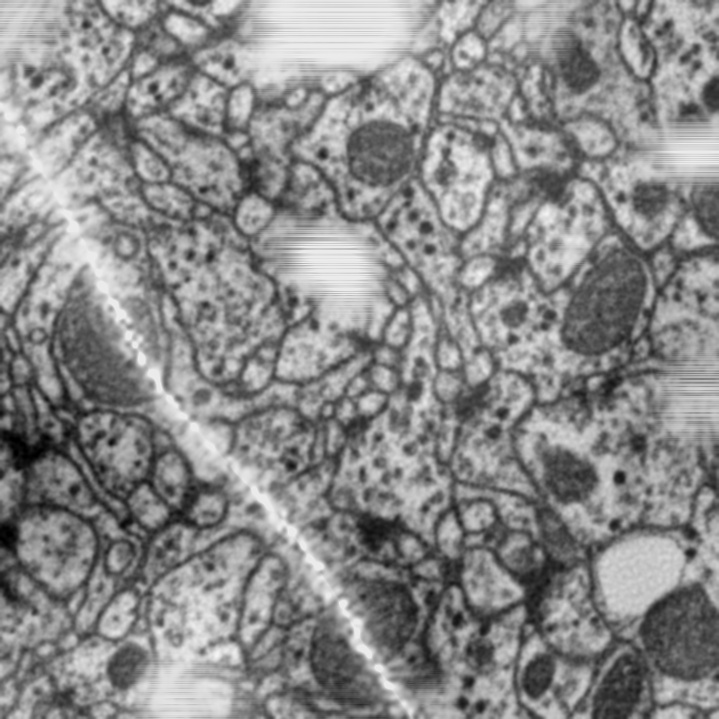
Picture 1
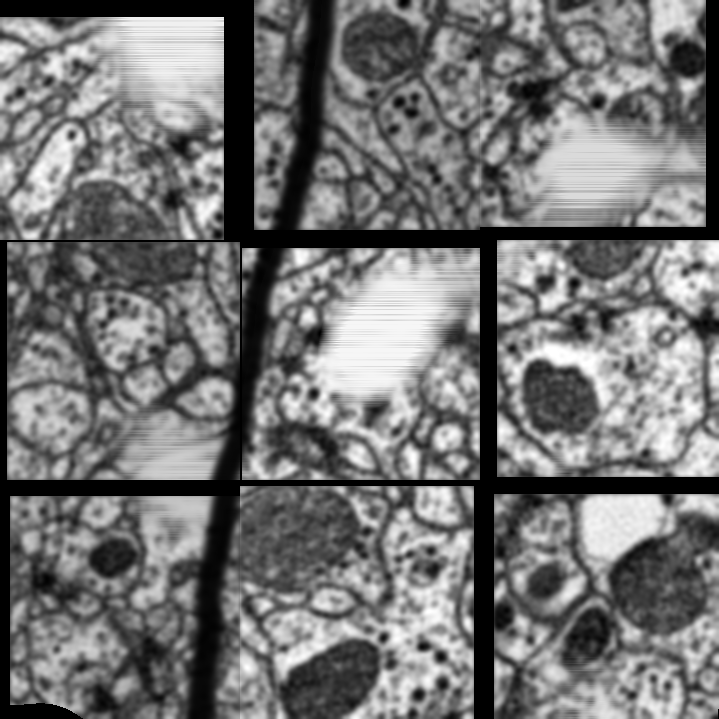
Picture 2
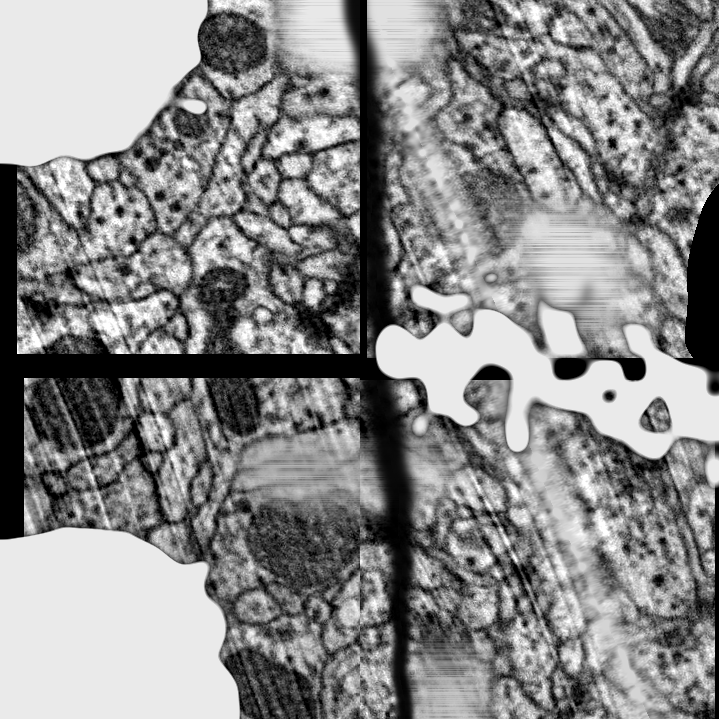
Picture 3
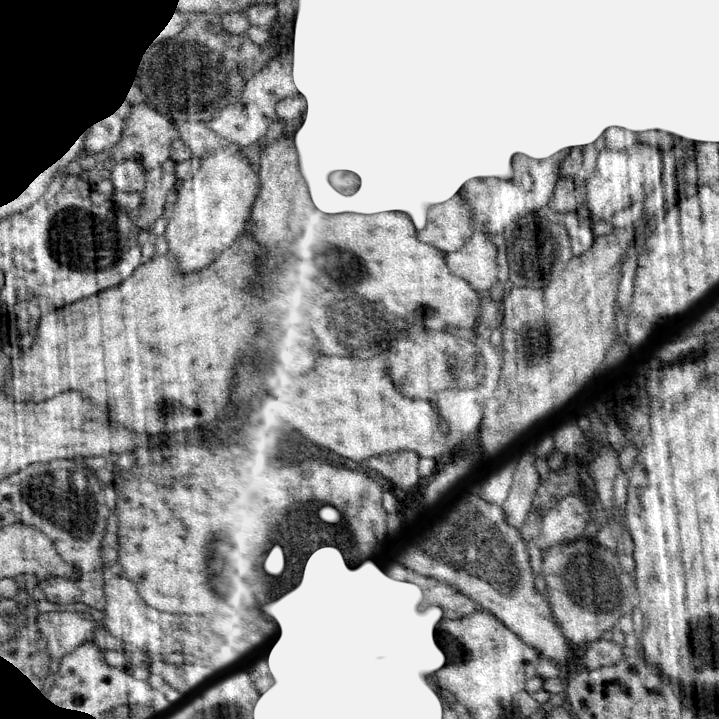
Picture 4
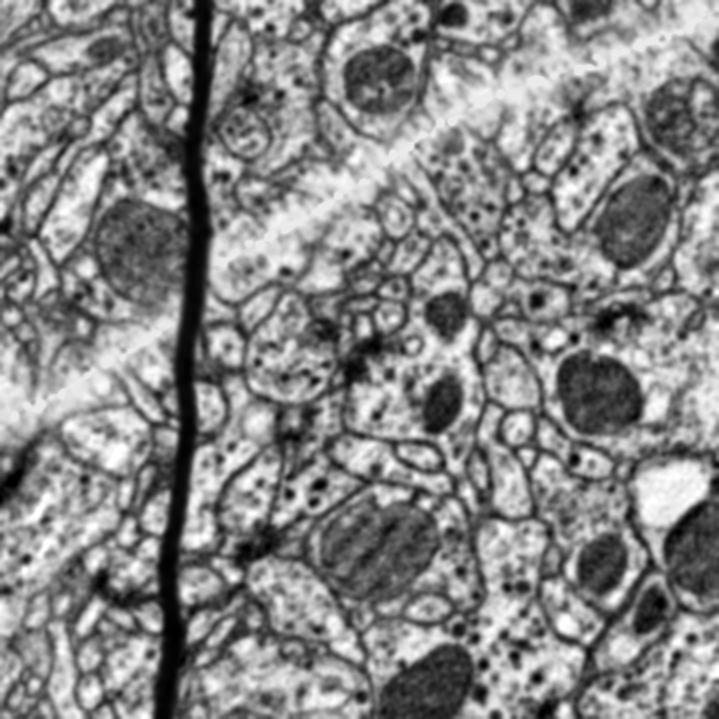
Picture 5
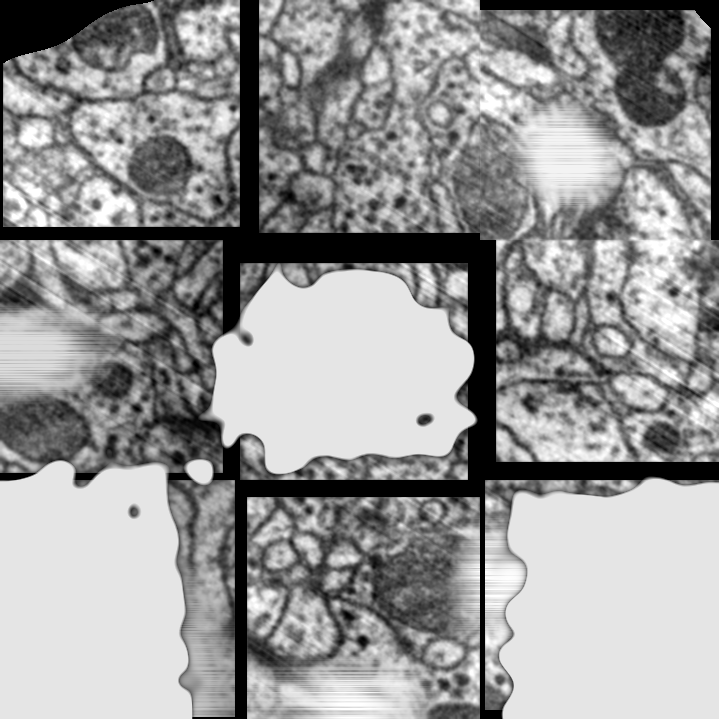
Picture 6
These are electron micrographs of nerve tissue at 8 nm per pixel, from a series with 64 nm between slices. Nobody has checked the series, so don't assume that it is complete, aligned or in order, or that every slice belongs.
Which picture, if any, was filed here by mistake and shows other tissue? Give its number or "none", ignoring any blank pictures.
4

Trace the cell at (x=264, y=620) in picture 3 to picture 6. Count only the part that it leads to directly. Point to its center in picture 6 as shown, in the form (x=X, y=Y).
(x=447, y=653)

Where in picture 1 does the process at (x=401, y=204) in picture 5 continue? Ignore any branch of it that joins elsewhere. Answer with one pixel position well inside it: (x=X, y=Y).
(x=381, y=310)

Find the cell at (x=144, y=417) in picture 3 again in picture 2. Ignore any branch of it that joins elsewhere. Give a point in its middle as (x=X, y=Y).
(x=447, y=437)

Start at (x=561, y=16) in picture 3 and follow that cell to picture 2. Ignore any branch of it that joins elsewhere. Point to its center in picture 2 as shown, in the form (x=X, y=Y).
(x=8, y=53)

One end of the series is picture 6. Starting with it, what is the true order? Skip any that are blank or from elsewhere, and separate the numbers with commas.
6, 1, 2, 5, 3

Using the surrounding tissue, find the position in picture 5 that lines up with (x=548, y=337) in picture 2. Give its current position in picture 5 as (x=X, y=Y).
(x=580, y=334)

